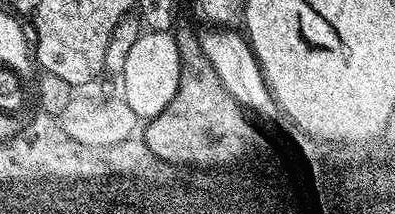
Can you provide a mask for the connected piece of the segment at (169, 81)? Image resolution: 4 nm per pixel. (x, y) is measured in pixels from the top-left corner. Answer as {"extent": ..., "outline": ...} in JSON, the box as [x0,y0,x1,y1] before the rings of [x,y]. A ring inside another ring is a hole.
{"extent":[119,30,181,120],"outline":[[[151,30],[141,33],[135,44],[132,45],[131,52],[127,55],[127,62],[119,77],[119,83],[121,83],[122,92],[125,93],[123,100],[131,106],[137,119],[148,120],[159,116],[159,112],[163,112],[163,108],[167,108],[167,104],[171,104],[171,96],[177,94],[180,79],[181,57],[176,37],[168,30]]]}

